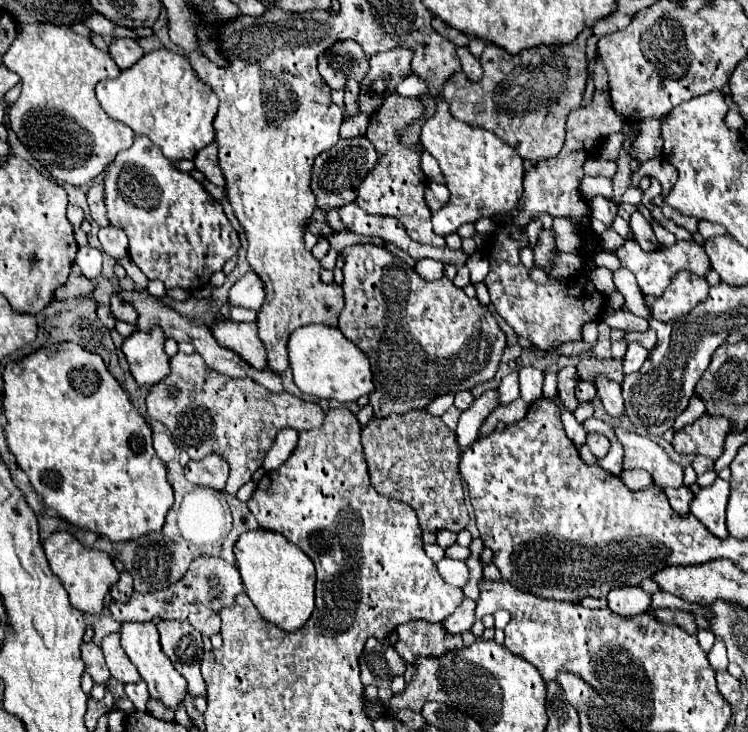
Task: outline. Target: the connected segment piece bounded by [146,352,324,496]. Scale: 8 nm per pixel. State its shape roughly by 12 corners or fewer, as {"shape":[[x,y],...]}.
{"shape":[[176,354],[146,396],[192,460],[218,452],[236,496],[316,402]]}

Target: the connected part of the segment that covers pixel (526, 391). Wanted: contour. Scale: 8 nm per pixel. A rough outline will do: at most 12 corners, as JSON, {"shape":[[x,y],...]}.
{"shape":[[522,368],[522,400],[540,400],[544,374],[538,368]]}

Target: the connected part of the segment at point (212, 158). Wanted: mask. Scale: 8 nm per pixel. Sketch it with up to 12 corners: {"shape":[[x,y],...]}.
{"shape":[[214,140],[194,158],[212,184],[224,186]]}

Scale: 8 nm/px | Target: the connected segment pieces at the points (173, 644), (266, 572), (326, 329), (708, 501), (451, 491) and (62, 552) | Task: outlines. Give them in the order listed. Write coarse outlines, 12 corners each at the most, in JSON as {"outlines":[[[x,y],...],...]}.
{"outlines":[[[188,622],[158,624],[162,652],[204,696],[202,636]],[[264,528],[234,554],[262,618],[288,632],[314,610],[316,570]],[[338,328],[288,340],[304,394],[356,402],[374,390],[366,354]],[[718,478],[702,488],[690,512],[726,538],[730,484]],[[412,410],[362,430],[372,486],[466,528],[456,434]],[[70,532],[42,540],[52,572],[84,614],[102,614],[120,580],[106,552]]]}

